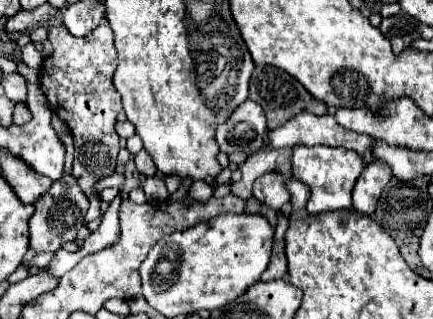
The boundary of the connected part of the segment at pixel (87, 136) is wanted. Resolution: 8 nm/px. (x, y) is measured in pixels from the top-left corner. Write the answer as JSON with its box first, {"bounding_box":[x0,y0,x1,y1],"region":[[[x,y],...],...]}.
{"bounding_box":[41,22,123,222],"region":[[[107,22],[99,24],[89,36],[75,38],[63,24],[55,24],[49,30],[49,42],[53,44],[53,56],[41,66],[41,92],[45,94],[51,110],[67,124],[75,140],[73,176],[81,184],[85,196],[89,196],[87,222],[99,216],[101,198],[95,184],[115,172],[115,160],[119,154],[119,134],[115,132],[115,118],[123,110],[121,94],[113,88],[113,72],[117,68],[117,50],[113,48],[113,30]]]}

